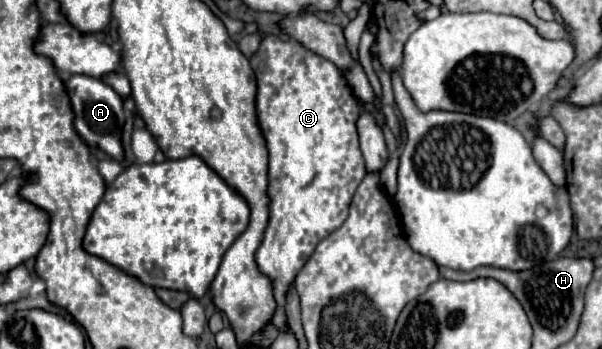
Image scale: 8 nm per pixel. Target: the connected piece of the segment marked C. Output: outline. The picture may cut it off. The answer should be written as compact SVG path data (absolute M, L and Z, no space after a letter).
M265 36L259 50L251 56L249 62L257 78L257 122L265 138L265 148L269 152L269 224L265 228L263 242L255 252L255 262L259 272L265 274L273 286L277 302L273 324L279 332L289 332L285 316L285 296L293 286L297 272L305 266L317 244L345 222L345 218L349 216L351 198L367 174L357 134L361 104L353 96L353 90L349 90L345 76L333 62L311 52L293 38L283 40L279 36Z

